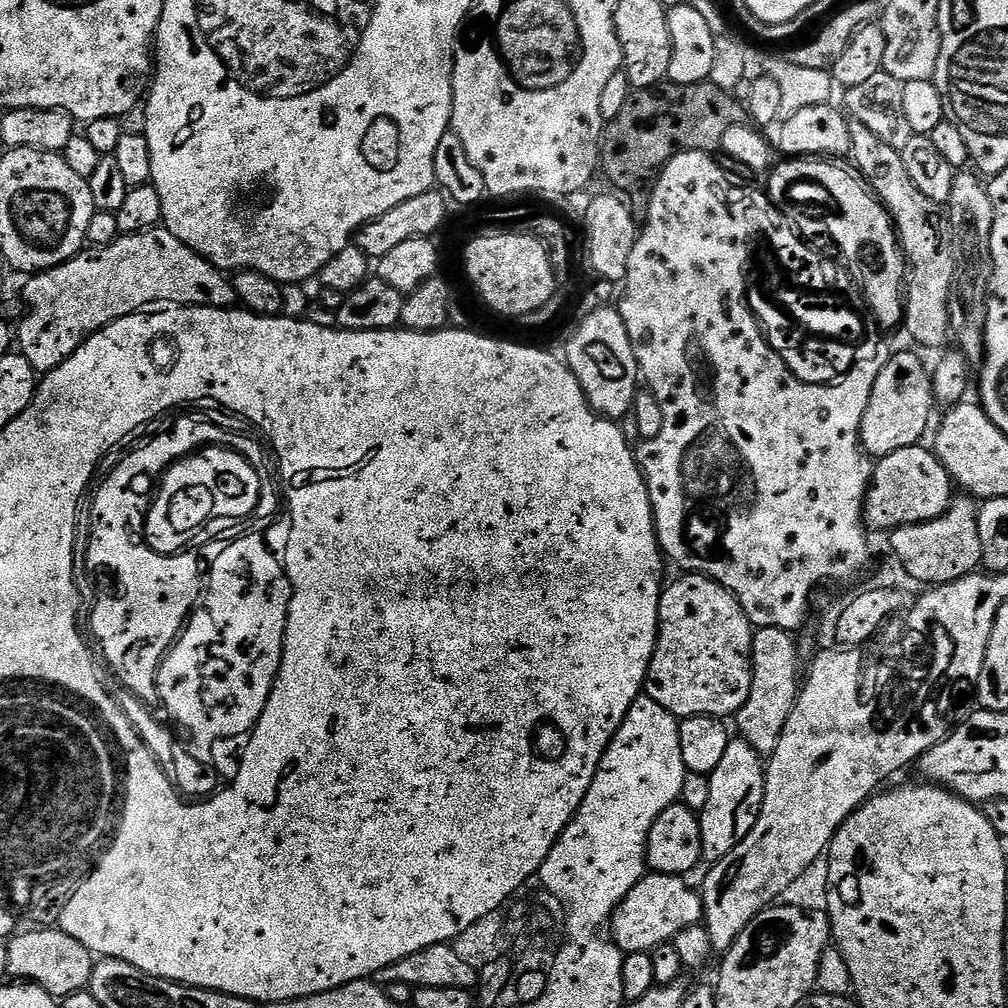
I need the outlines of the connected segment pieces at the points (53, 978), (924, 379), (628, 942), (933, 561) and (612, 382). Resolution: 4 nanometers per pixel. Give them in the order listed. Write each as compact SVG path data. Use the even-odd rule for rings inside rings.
M40 928L37 932L21 931L7 941L7 975L20 982L40 984L57 998L85 991L92 983L93 953L82 946L82 942L70 938L70 934L52 928Z
M900 352L876 376L874 390L868 395L866 414L860 427L860 447L873 458L906 450L923 441L924 431L932 420L934 397L929 369L912 352Z
M647 873L639 880L638 885L630 890L626 898L616 907L615 914L609 920L608 932L620 952L625 955L630 953L651 953L662 945L671 943L682 930L703 921L704 906L699 893L693 888L688 888L688 883L683 877L674 875L658 875Z
M960 494L953 499L943 514L935 516L924 524L908 524L905 528L895 529L891 533L892 546L890 552L898 556L906 571L911 577L920 580L924 586L939 586L949 584L963 576L971 576L981 567L984 555L982 554L982 538L978 534L978 518L976 517L978 504L973 497Z
M612 306L594 310L579 322L568 344L567 367L570 374L578 378L588 405L599 416L619 422L631 413L642 380L632 343L626 334L626 322L622 322L619 311Z

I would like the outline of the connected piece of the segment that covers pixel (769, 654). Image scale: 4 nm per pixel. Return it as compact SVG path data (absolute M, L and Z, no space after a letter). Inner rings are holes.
M756 628L752 634L752 681L750 698L734 713L739 739L745 740L757 756L767 758L778 746L786 718L794 710L802 687L802 664L793 633L781 628Z

